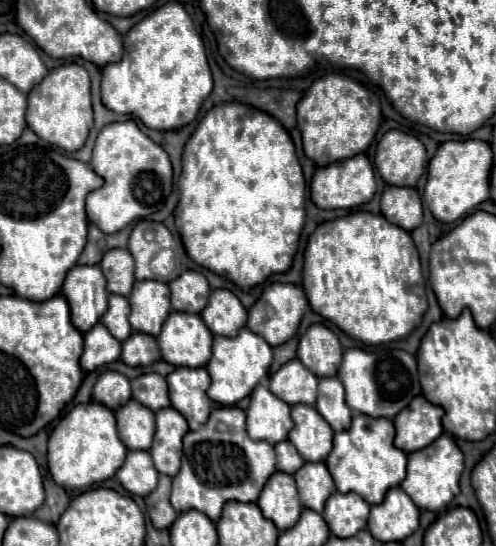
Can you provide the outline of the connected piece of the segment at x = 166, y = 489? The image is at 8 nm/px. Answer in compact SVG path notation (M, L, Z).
M160 474L158 478L158 486L152 494L146 496L146 510L148 516L154 524L154 528L158 530L166 530L172 526L172 522L178 518L176 510L170 504L170 490L172 490L172 478L168 478L166 474Z

